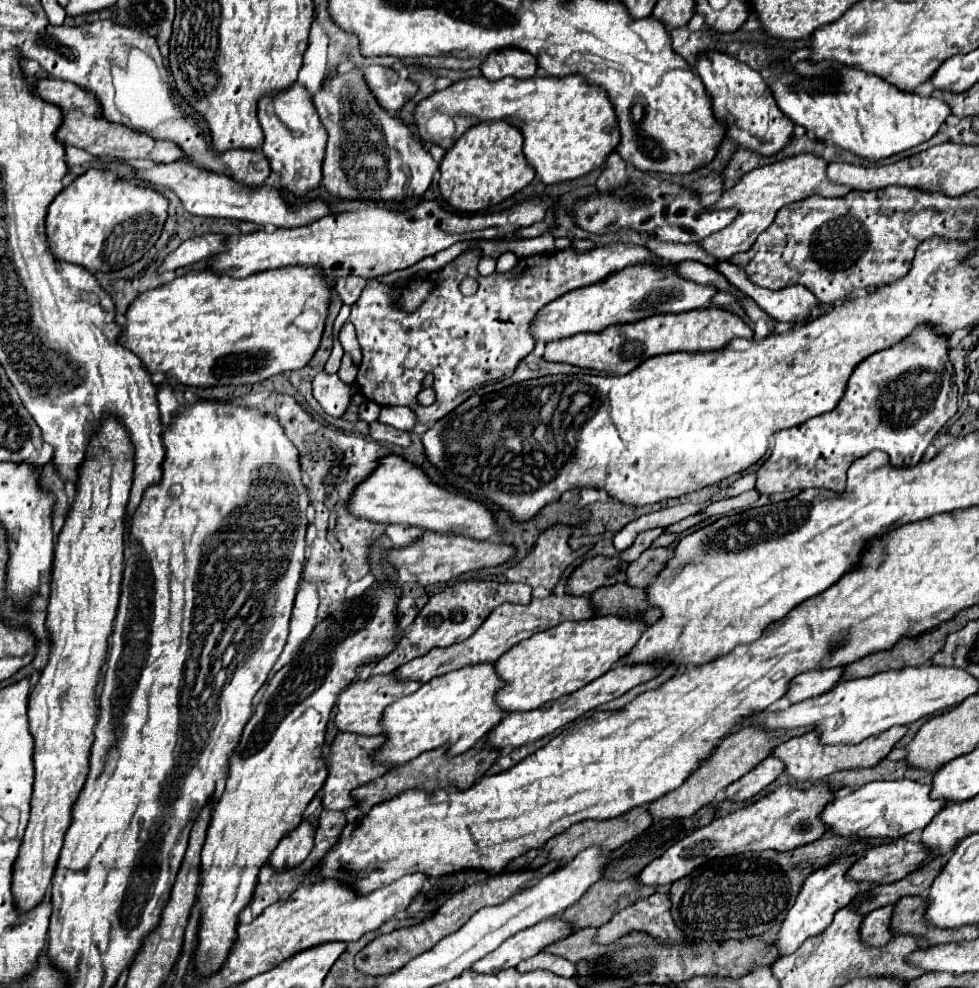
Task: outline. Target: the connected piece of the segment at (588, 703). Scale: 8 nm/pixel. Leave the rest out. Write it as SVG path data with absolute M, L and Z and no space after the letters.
M615 665L611 671L607 671L603 677L591 681L589 685L581 687L579 691L571 693L571 695L565 695L561 699L555 699L553 703L549 705L543 705L539 709L533 709L533 711L525 711L525 713L509 713L491 733L489 733L489 743L497 749L505 749L507 745L509 747L519 747L519 745L525 745L525 743L533 743L549 733L553 733L555 729L575 721L577 717L581 717L583 713L607 703L607 701L613 701L621 695L625 695L629 689L649 681L649 679L655 679L657 675L661 673L661 665Z

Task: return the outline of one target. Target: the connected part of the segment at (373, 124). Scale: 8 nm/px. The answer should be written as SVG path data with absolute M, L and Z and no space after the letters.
M349 69L345 73L333 73L315 93L315 107L329 133L327 151L323 159L323 185L335 199L393 199L403 201L407 197L419 197L427 191L439 165L429 155L427 147L415 137L415 133L399 117L391 117L375 97L365 81L361 69Z

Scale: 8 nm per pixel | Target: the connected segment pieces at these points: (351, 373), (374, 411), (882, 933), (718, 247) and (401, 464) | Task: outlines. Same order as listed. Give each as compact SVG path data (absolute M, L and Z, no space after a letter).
M349 353L343 355L343 363L341 363L341 369L339 369L339 377L343 383L353 383L355 381L355 373L357 373L357 367L353 365Z
M365 401L365 403L361 403L361 407L359 407L359 419L365 421L365 423L373 423L373 421L379 417L379 411L381 411L381 407L377 407L377 405L371 403L371 401Z
M893 905L881 907L877 911L871 911L863 925L861 925L861 939L865 945L873 945L873 947L883 947L893 939L893 931L891 931L891 913L893 913Z
M799 153L793 157L785 157L783 161L775 161L771 165L753 169L751 173L743 175L743 179L735 187L727 189L721 195L721 199L715 203L719 209L737 207L739 215L735 217L735 221L729 227L709 235L699 245L703 245L703 249L717 259L729 259L735 253L747 251L755 243L755 239L773 223L777 211L783 205L803 201L809 195L821 195L821 197L847 195L851 189L847 185L837 185L837 183L829 181L829 177L825 177L825 167L827 167L825 159L821 159L813 153Z
M401 455L385 457L377 469L355 487L349 501L349 511L357 517L377 523L417 525L437 533L467 535L471 539L489 539L493 535L501 535L501 529L487 505L435 485L417 465L405 461Z

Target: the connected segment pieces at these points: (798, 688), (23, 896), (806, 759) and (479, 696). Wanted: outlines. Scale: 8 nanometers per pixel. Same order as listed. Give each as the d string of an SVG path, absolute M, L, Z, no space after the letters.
M833 667L833 669L817 669L797 675L791 683L789 693L783 699L779 699L771 709L787 709L789 705L827 693L829 689L833 689L833 685L841 683L843 671L845 667Z
M105 417L105 425L89 439L89 453L85 453L79 469L77 495L57 535L47 607L51 657L29 695L29 731L35 739L35 783L29 827L13 867L13 895L21 911L33 909L47 893L65 829L69 829L73 801L77 801L85 773L89 773L89 745L93 745L93 727L97 723L95 689L119 603L123 519L131 483L133 445L129 445L125 429L117 425L117 417Z
M891 727L885 733L873 735L857 745L821 745L819 737L811 731L801 737L791 737L789 741L781 743L773 755L779 757L785 763L787 775L791 775L795 781L819 781L827 775L843 769L859 769L859 767L875 767L881 759L889 755L889 751L901 741L901 737L907 733L907 727Z
M495 663L465 665L461 671L433 677L419 691L401 697L385 709L383 727L387 729L387 743L377 751L375 761L399 767L425 751L441 747L443 743L449 743L451 757L469 751L505 717L505 711L495 701L501 687L505 687L505 683L495 671Z

